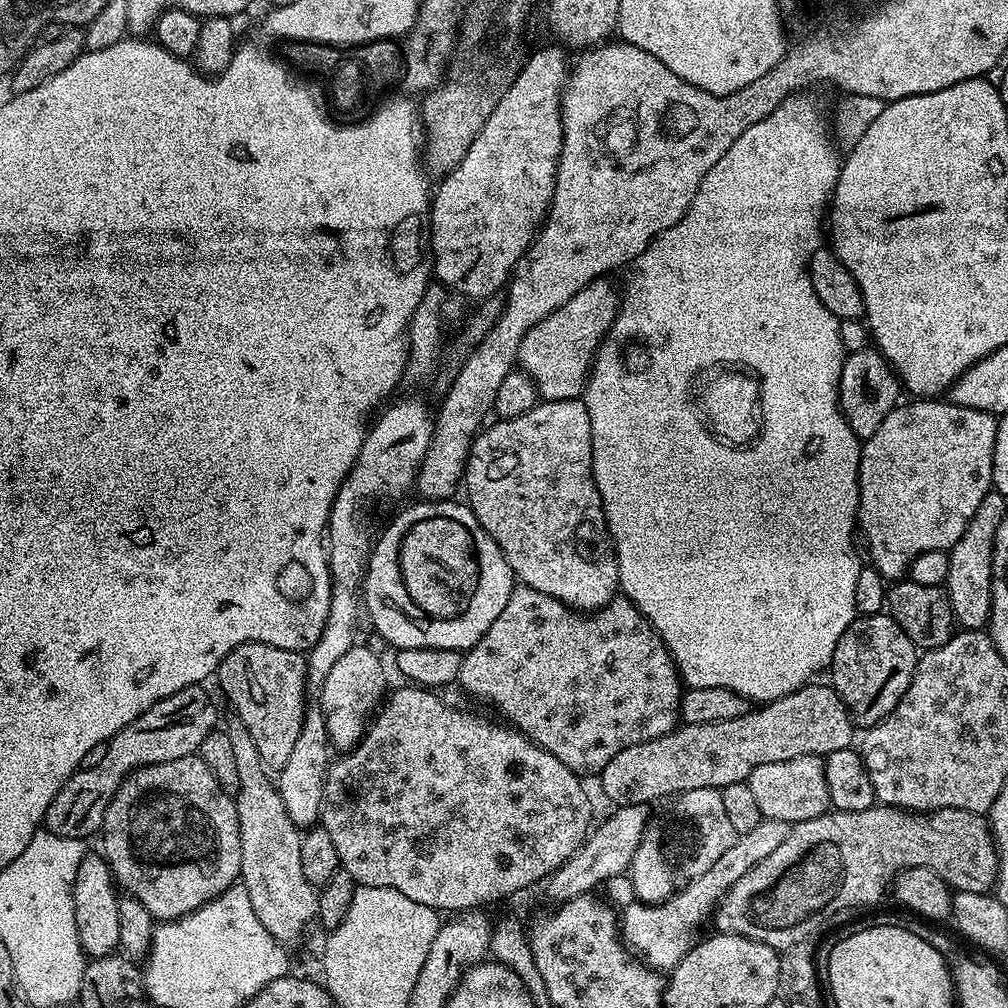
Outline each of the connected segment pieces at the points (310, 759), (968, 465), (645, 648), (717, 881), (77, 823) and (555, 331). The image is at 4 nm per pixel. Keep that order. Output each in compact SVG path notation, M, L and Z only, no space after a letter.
M312 706L305 711L302 730L289 744L290 750L284 760L280 776L277 775L276 785L290 820L299 828L308 828L319 821L325 774L330 763L328 731L319 707Z
M916 398L911 402L913 404L901 402L890 409L882 418L882 426L878 426L878 430L874 430L874 434L870 434L870 438L860 445L858 532L861 537L864 535L864 540L868 543L868 556L872 559L877 574L885 576L888 582L899 581L907 573L914 557L920 555L920 553L951 550L958 542L958 538L962 538L970 518L974 518L974 510L978 510L982 498L986 498L986 494L993 491L992 463L994 462L994 438L996 437L997 417L991 412L970 410L966 406L958 406L951 402L939 404L941 401L936 398Z
M523 586L513 587L510 594L510 602L506 602L506 610L498 614L498 619L494 621L494 626L486 630L486 634L467 652L463 653L464 661L460 671L459 687L464 687L470 695L482 703L492 703L502 715L507 723L515 731L528 737L532 743L540 748L545 748L558 762L562 762L581 778L588 778L588 775L598 774L622 750L630 746L638 746L642 742L650 742L654 738L662 738L673 728L677 727L680 714L680 694L682 691L682 681L680 673L676 670L676 664L672 661L672 656L668 652L668 647L660 641L660 636L648 625L647 620L632 607L630 601L623 598L612 599L604 608L599 608L597 612L591 614L581 614L566 604L550 598L533 588Z
M761 819L754 830L739 833L734 846L730 846L730 850L726 850L726 854L722 854L722 858L718 858L718 862L714 862L710 870L695 873L691 877L693 880L685 888L683 885L661 904L634 902L623 908L618 923L628 951L647 967L661 974L671 973L692 948L692 935L699 930L700 923L715 913L720 899L727 894L730 886L734 886L734 882L738 882L738 878L742 878L742 874L746 874L746 870L758 866L762 858L766 858L773 850L778 850L782 842L786 842L789 827L786 822Z
M200 686L178 690L174 694L170 694L170 698L162 698L162 702L154 702L154 706L150 706L150 710L146 710L146 714L134 718L134 722L130 722L130 726L126 726L118 734L114 734L107 743L108 749L106 755L102 757L102 762L98 762L98 766L81 767L64 783L62 790L58 790L58 794L54 794L54 802L50 802L44 815L43 827L62 838L87 841L88 836L94 835L95 832L97 835L103 829L106 810L110 806L114 794L118 794L122 782L130 773L137 772L139 768L145 768L151 764L174 762L174 758L199 753L202 742L217 727L216 708L212 705L211 698L203 692L204 690Z
M601 278L590 282L570 302L566 302L554 314L546 314L522 338L516 359L519 371L529 376L541 401L578 400L588 385L592 361L606 337L611 333L616 314L622 303L621 293L611 284L611 279Z

